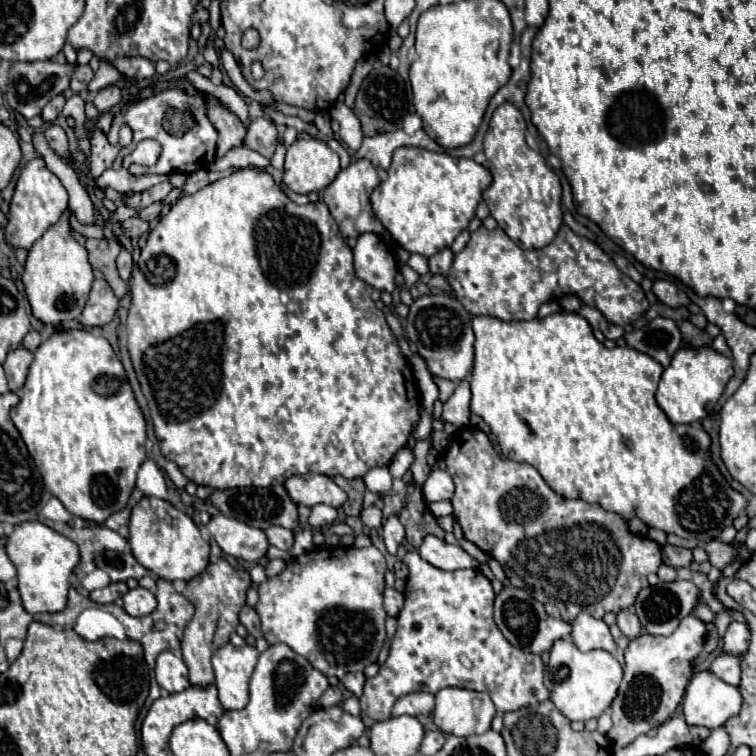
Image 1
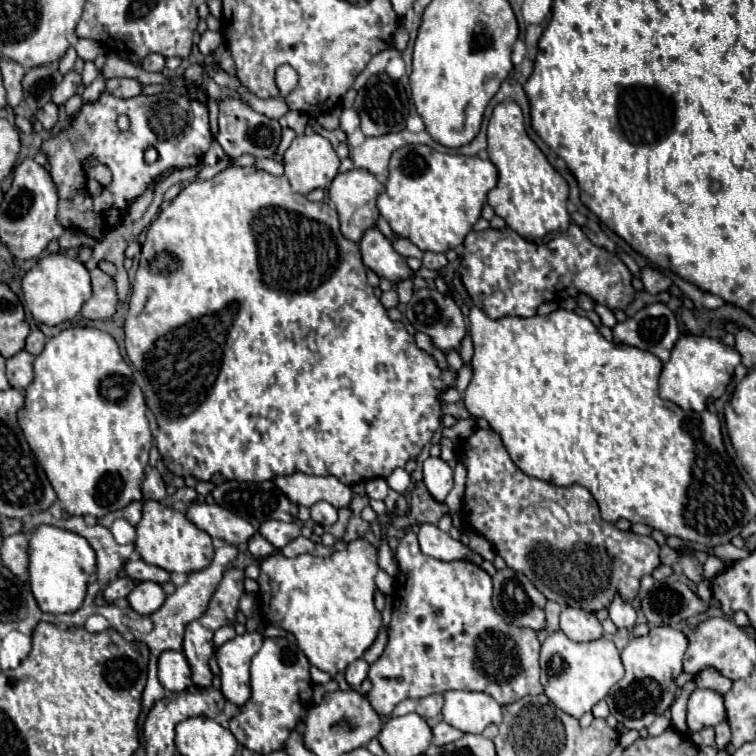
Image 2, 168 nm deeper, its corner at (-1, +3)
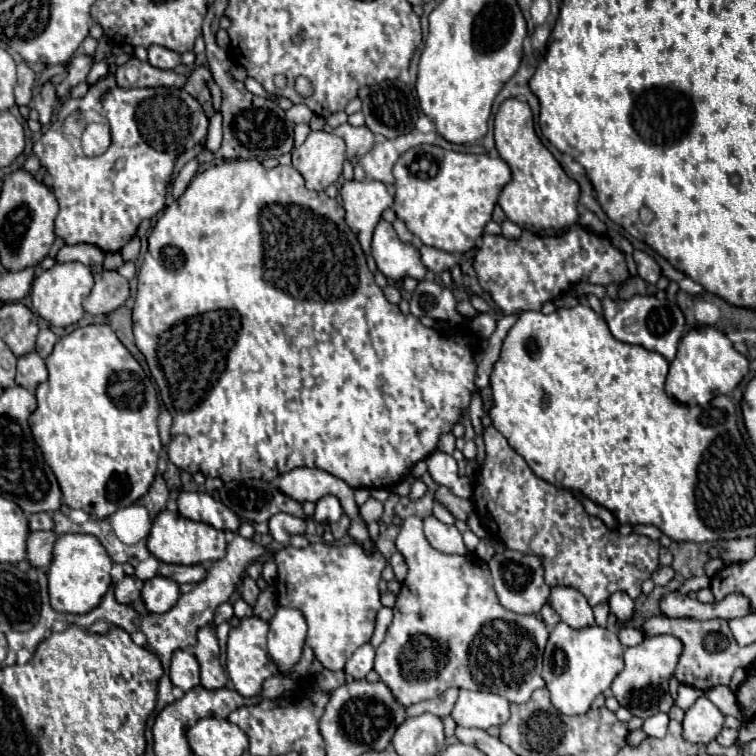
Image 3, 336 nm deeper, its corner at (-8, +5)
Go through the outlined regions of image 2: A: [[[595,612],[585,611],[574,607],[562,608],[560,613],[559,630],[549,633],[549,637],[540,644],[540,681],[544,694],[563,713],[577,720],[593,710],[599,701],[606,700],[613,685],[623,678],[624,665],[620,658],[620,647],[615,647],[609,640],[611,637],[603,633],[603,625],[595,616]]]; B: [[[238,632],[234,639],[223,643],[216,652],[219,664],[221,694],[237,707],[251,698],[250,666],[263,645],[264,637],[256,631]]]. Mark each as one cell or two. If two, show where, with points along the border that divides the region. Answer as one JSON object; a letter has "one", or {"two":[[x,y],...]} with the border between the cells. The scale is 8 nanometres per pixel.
{"A":{"two":[[559,630],[574,642],[588,642],[604,635]]},"B":"one"}

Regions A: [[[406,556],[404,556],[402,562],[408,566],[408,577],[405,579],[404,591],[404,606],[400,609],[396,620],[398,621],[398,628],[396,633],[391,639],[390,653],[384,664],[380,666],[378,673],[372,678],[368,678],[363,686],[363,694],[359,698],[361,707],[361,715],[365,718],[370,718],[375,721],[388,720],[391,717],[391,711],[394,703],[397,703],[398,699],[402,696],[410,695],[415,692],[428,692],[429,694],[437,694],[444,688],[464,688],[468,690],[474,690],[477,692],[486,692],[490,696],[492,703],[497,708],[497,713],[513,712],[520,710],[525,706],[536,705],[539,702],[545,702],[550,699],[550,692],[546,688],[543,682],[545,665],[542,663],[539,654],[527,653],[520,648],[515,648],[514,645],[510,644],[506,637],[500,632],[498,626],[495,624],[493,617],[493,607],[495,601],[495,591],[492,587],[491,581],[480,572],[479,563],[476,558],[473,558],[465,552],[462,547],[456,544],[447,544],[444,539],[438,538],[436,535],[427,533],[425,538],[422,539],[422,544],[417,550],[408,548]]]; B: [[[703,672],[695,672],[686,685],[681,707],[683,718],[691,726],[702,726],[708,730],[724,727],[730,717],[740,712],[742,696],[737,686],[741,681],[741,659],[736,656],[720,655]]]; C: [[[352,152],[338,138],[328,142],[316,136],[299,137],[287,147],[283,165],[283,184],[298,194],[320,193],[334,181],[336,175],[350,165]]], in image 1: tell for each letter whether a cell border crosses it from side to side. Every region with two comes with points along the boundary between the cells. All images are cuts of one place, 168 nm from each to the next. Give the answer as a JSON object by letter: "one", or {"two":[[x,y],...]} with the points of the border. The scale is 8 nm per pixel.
{"A":{"two":[[417,550],[429,563],[441,569],[452,570],[470,567],[478,569]]},"B":{"two":[[706,669],[721,679],[736,687]]},"C":{"two":[[327,142],[329,147],[338,156],[341,168]]}}

